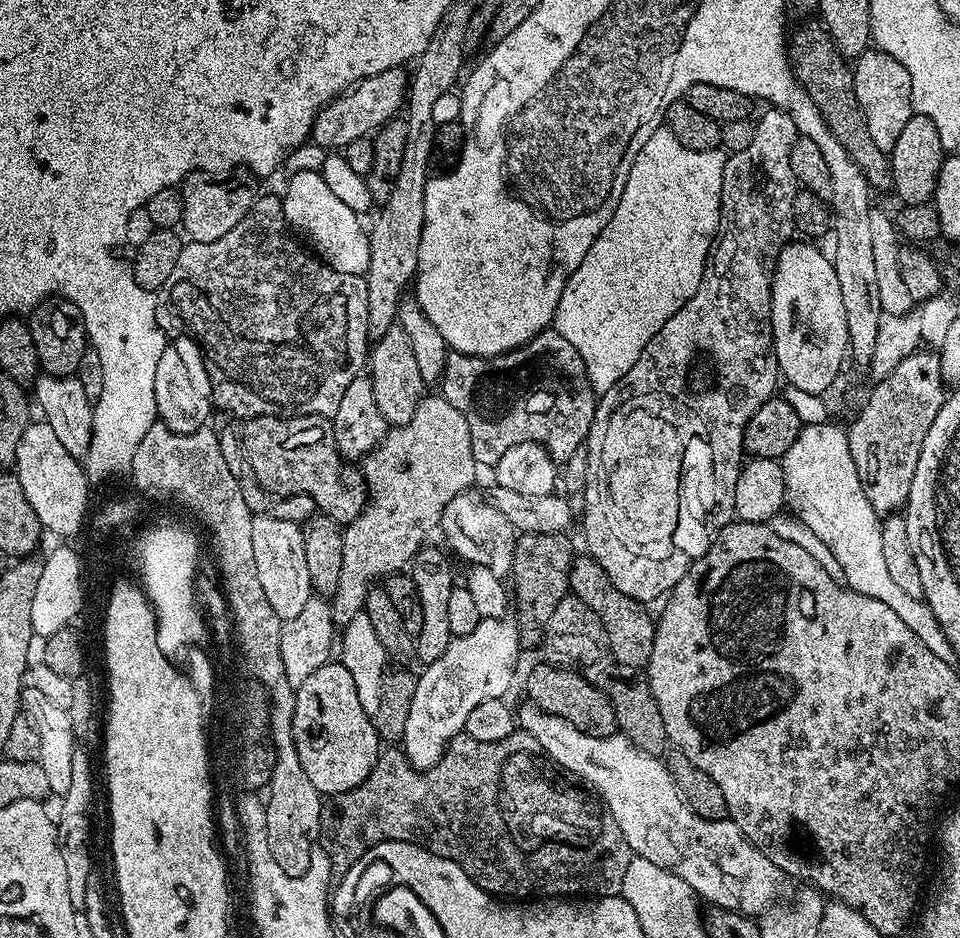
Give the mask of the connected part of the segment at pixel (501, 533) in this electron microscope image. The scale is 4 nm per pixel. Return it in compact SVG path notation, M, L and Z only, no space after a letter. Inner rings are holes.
M472 490L466 491L449 502L446 510L442 510L439 531L444 531L444 536L454 551L464 552L468 562L485 564L494 570L494 574L507 577L512 570L518 533L506 520L505 514L500 513L492 502L487 499L484 501L474 493Z

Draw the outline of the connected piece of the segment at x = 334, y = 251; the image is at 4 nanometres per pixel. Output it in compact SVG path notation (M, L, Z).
M318 172L294 174L287 177L286 183L288 189L282 192L282 199L284 218L288 221L289 229L303 237L311 251L334 270L342 270L342 274L364 276L370 266L370 242L365 225L364 228L360 225L358 213L350 210L350 206L346 206L338 194L330 191L330 186L326 186Z

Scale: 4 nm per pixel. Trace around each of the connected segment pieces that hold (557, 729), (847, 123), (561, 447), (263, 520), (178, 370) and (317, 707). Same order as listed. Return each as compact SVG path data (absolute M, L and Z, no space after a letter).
M524 702L520 712L518 708L518 724L542 746L557 768L593 784L595 795L614 822L618 822L618 830L622 830L622 838L626 838L632 853L682 878L701 901L709 900L709 905L745 914L763 913L777 903L782 881L780 868L744 837L733 820L707 820L694 814L680 797L678 786L661 757L638 750L625 736L587 736L572 732L567 722L546 714L531 702Z
M813 22L798 29L793 36L791 33L786 51L798 83L806 90L806 94L810 94L816 110L822 114L826 126L830 126L834 138L846 146L846 154L854 158L873 189L887 189L891 183L889 153L878 150L870 138L866 114L862 114L862 106L858 106L858 94L854 94L849 61L836 49L830 34L819 23Z
M555 330L540 332L521 348L503 352L501 356L471 356L449 351L438 388L446 402L466 418L466 426L470 426L470 446L474 446L474 458L480 466L494 466L498 458L502 458L510 446L518 446L518 442L538 442L557 465L563 466L568 458L573 457L574 450L586 444L598 403L598 393L592 389L578 350L574 350L574 346Z
M253 516L252 537L254 541L254 562L258 565L258 578L262 581L262 590L270 606L274 606L274 614L278 614L281 621L298 618L302 606L313 596L310 582L310 569L306 567L306 546L304 545L304 529L294 522L282 522L282 518L269 516Z
M177 335L173 344L165 343L160 350L158 370L154 373L154 402L159 423L178 434L197 432L209 423L208 415L214 412L212 403L212 383L208 380L208 366L200 351L200 345L190 336Z
M339 662L323 664L318 666L318 670L314 670L314 674L310 674L310 678L306 678L306 682L295 685L295 690L296 701L294 702L294 718L292 719L292 737L294 738L294 746L298 750L298 759L302 762L302 770L306 770L314 790L318 790L321 797L337 796L346 790L354 790L368 777L370 770L374 770L376 759L382 751L382 741L376 732L375 722L366 714L366 710L362 710L362 702L358 699L358 689L354 686L354 678L350 678L350 670L346 670L346 666Z

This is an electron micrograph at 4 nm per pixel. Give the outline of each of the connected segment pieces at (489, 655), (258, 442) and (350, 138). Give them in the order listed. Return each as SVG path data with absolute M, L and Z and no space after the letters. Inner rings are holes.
M481 618L472 633L453 636L442 658L426 665L424 673L421 671L416 678L410 718L406 718L402 741L402 751L413 768L423 770L440 761L444 745L464 732L466 718L470 718L474 706L507 697L508 687L516 676L520 652L520 629L511 619Z
M281 414L278 416L255 416L253 420L244 420L244 432L242 428L242 448L244 444L244 452L248 455L248 464L250 474L254 477L265 492L273 492L275 496L309 496L314 498L317 509L323 515L330 517L331 520L336 520L341 526L354 522L354 518L358 518L362 514L364 505L368 503L368 488L364 484L363 471L355 463L349 462L341 456L338 446L334 442L334 430L332 429L331 419L327 416L289 416Z
M404 66L382 70L382 74L374 74L370 78L361 80L359 84L349 88L343 96L337 96L336 99L331 100L316 116L310 137L311 143L322 146L325 150L342 150L350 142L354 142L354 138L371 137L386 121L393 119L399 113L396 112L399 108L401 111L405 107L409 87L410 72Z

